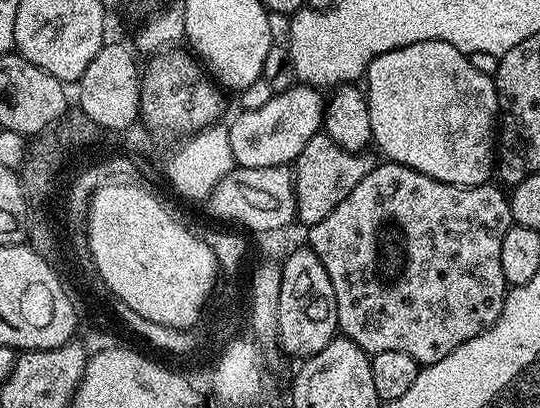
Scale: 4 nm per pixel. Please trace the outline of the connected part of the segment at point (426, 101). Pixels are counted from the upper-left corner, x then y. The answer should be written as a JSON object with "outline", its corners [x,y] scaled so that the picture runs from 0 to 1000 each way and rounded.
{"outline":[[[809,98],[744,113],[693,142],[678,179],[689,353],[713,373],[728,402],[759,407],[828,451],[902,451],[915,422],[915,365],[922,353],[922,230],[913,189],[878,172],[861,130]]]}

